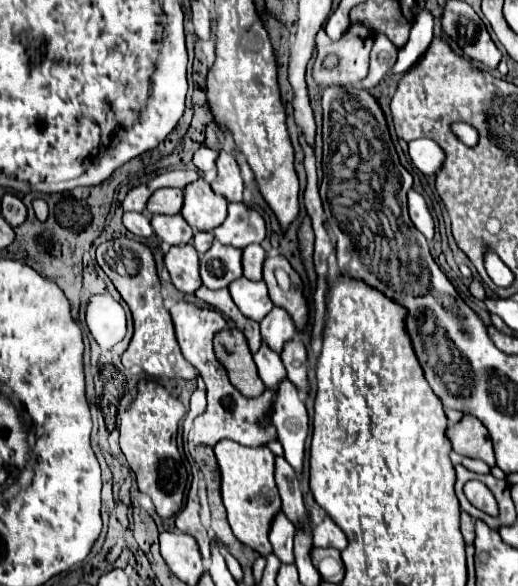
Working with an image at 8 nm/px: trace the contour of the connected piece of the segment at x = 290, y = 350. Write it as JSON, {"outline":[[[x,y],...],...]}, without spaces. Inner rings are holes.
{"outline":[[[299,337],[289,341],[281,353],[281,359],[283,359],[283,365],[287,369],[287,379],[291,379],[291,383],[295,383],[295,387],[307,395],[309,393],[307,349],[305,349],[303,341]]]}

